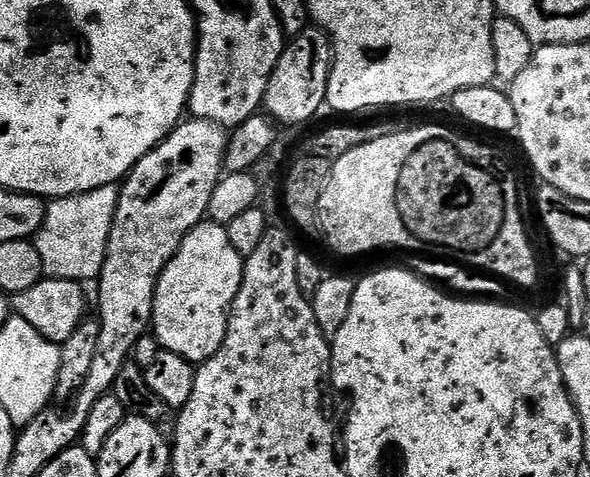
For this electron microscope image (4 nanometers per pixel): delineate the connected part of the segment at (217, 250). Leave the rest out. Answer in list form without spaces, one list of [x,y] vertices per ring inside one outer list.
[[[205,219],[187,233],[170,263],[160,272],[156,284],[150,329],[160,342],[161,349],[168,349],[174,355],[182,355],[182,359],[193,363],[209,361],[220,350],[228,330],[228,311],[232,308],[242,283],[244,262],[245,258],[234,251],[234,243],[230,243],[230,235],[225,226]]]

